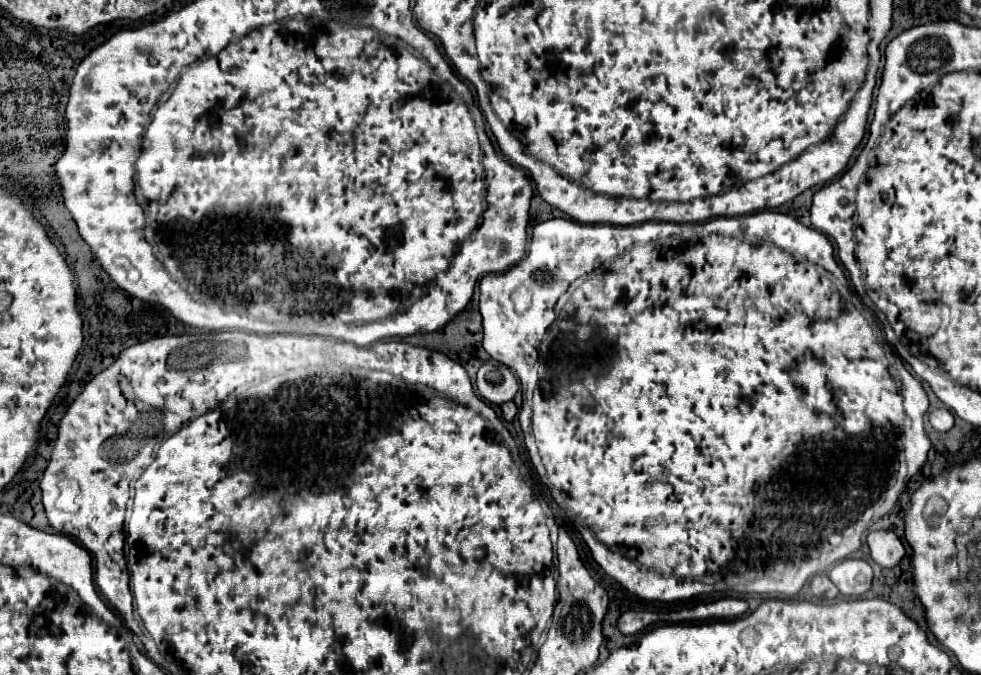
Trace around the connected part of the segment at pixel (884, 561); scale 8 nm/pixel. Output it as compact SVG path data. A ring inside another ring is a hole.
M870 531L866 543L872 561L880 567L894 567L904 557L904 545L892 531Z

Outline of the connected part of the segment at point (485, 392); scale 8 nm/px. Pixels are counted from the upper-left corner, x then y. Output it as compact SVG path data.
M488 361L478 369L476 387L478 393L494 405L502 405L514 399L514 395L518 393L516 375L498 361Z

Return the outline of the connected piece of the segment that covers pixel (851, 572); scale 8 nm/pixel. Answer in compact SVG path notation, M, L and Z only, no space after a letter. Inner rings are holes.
M844 559L830 569L828 577L844 597L858 597L870 589L874 573L862 559Z

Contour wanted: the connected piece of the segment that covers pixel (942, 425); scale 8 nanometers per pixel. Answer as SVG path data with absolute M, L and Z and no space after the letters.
M934 409L930 413L930 425L936 431L948 431L954 425L954 417L952 417L952 413L948 409Z

